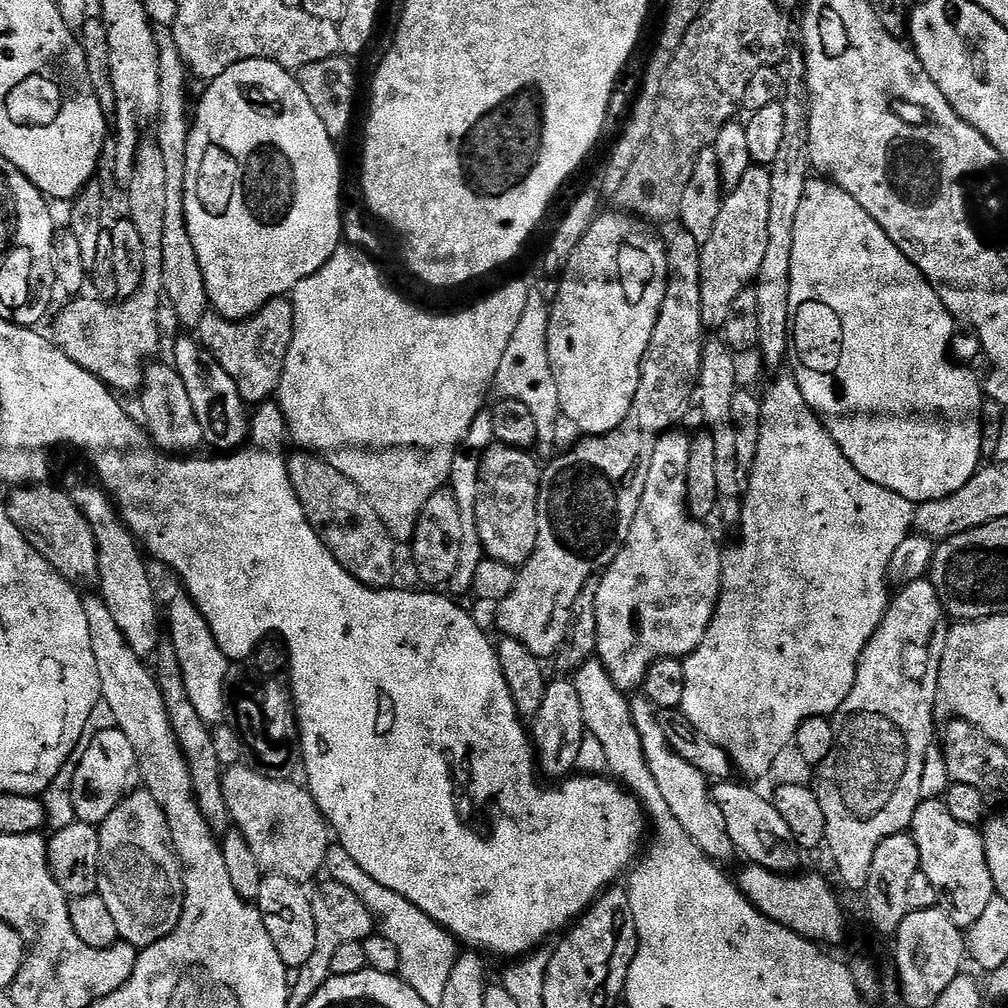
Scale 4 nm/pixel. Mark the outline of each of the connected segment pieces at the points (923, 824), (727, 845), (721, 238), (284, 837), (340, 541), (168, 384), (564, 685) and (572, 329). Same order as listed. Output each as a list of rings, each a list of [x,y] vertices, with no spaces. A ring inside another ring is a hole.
[[[940,798],[921,799],[918,810],[912,819],[910,834],[918,846],[920,871],[924,872],[926,878],[930,878],[930,882],[934,882],[936,889],[943,893],[946,900],[949,900],[947,903],[950,905],[956,925],[962,930],[967,930],[971,924],[978,922],[978,918],[982,918],[986,906],[990,906],[992,897],[996,895],[994,878],[990,874],[990,866],[984,849],[983,835],[973,825],[958,822],[958,818],[954,818],[954,814],[950,814],[950,810]]]
[[[636,696],[631,699],[631,717],[642,738],[643,753],[646,754],[647,765],[658,782],[662,796],[670,805],[670,810],[682,828],[686,830],[696,844],[712,860],[720,864],[735,858],[736,849],[729,831],[726,830],[726,820],[722,815],[721,807],[712,796],[712,786],[707,776],[702,774],[696,766],[690,765],[669,744],[665,730],[662,728],[658,710],[653,707],[645,696]]]
[[[764,166],[746,170],[742,182],[723,197],[718,210],[718,222],[714,222],[714,234],[700,249],[702,262],[702,322],[705,329],[723,329],[724,323],[736,305],[738,294],[753,287],[766,246],[770,243],[770,178],[771,171]]]
[[[232,766],[224,774],[224,793],[235,829],[250,842],[250,850],[254,850],[254,858],[258,858],[265,873],[285,876],[301,886],[307,885],[307,880],[317,879],[330,847],[330,825],[307,787],[299,788],[292,780],[275,780],[252,766]]]
[[[307,450],[293,453],[288,456],[288,473],[294,494],[298,494],[298,502],[302,502],[310,526],[314,526],[330,554],[366,587],[381,590],[393,587],[398,544],[386,530],[382,518],[378,518],[378,510],[374,510],[368,497],[346,478],[344,471],[334,470],[322,457]]]
[[[152,362],[144,370],[144,386],[138,393],[144,407],[146,431],[152,437],[153,445],[161,452],[169,454],[192,454],[196,447],[204,444],[204,431],[198,426],[198,414],[186,394],[186,385],[171,363]]]
[[[549,679],[546,686],[546,698],[542,698],[542,706],[534,717],[536,726],[530,730],[534,741],[534,756],[538,768],[545,777],[567,778],[577,771],[578,753],[582,751],[582,742],[586,735],[582,718],[582,701],[578,699],[578,690],[571,679]]]
[[[620,210],[611,211],[597,215],[590,230],[574,250],[574,254],[569,256],[568,264],[564,268],[564,275],[560,277],[560,294],[551,301],[548,317],[548,353],[550,354],[550,366],[554,370],[554,378],[558,386],[560,411],[563,416],[572,419],[577,424],[578,430],[584,436],[604,436],[607,432],[614,431],[626,418],[626,414],[634,402],[634,394],[638,390],[640,368],[644,365],[644,355],[650,346],[650,338],[654,334],[654,326],[658,322],[658,314],[662,310],[662,302],[666,298],[666,286],[668,285],[668,253],[665,241],[659,240],[654,233],[647,232],[644,229],[647,227],[639,219]]]

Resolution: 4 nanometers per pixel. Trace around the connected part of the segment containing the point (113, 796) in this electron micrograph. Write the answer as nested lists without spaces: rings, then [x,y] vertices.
[[[119,728],[99,733],[86,754],[77,764],[74,775],[73,800],[76,819],[81,824],[98,826],[131,792],[141,787],[138,754],[134,754],[134,746],[130,746],[130,738],[122,734]]]

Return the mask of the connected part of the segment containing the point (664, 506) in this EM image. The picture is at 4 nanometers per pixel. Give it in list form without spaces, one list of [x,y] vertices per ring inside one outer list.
[[[673,430],[671,432],[666,432],[662,438],[658,438],[658,446],[654,446],[654,458],[650,458],[650,474],[646,474],[646,490],[642,490],[642,502],[638,506],[638,514],[634,518],[634,526],[630,526],[630,538],[626,543],[624,543],[624,549],[617,554],[614,558],[614,562],[606,569],[606,571],[599,577],[596,584],[596,613],[598,614],[598,638],[596,639],[596,656],[604,664],[604,668],[610,674],[610,678],[614,682],[614,686],[619,688],[621,692],[625,694],[632,694],[637,691],[643,685],[646,674],[650,670],[650,666],[656,660],[666,660],[669,658],[683,658],[688,656],[694,650],[698,650],[698,646],[702,642],[702,638],[706,638],[706,630],[710,630],[712,624],[712,619],[716,613],[716,607],[720,601],[720,591],[724,588],[724,583],[722,582],[722,566],[724,565],[724,552],[720,544],[716,541],[716,536],[707,528],[705,521],[703,519],[697,518],[691,515],[688,511],[688,475],[690,474],[690,450],[692,449],[692,436],[683,430]]]

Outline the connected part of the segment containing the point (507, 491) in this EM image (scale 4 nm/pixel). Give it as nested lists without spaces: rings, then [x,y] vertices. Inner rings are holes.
[[[494,443],[485,449],[479,457],[480,481],[478,482],[478,500],[476,506],[476,531],[484,547],[485,557],[489,560],[506,562],[519,569],[534,554],[538,542],[538,494],[540,493],[541,465],[536,465],[537,457],[528,450],[511,448],[508,445]]]

